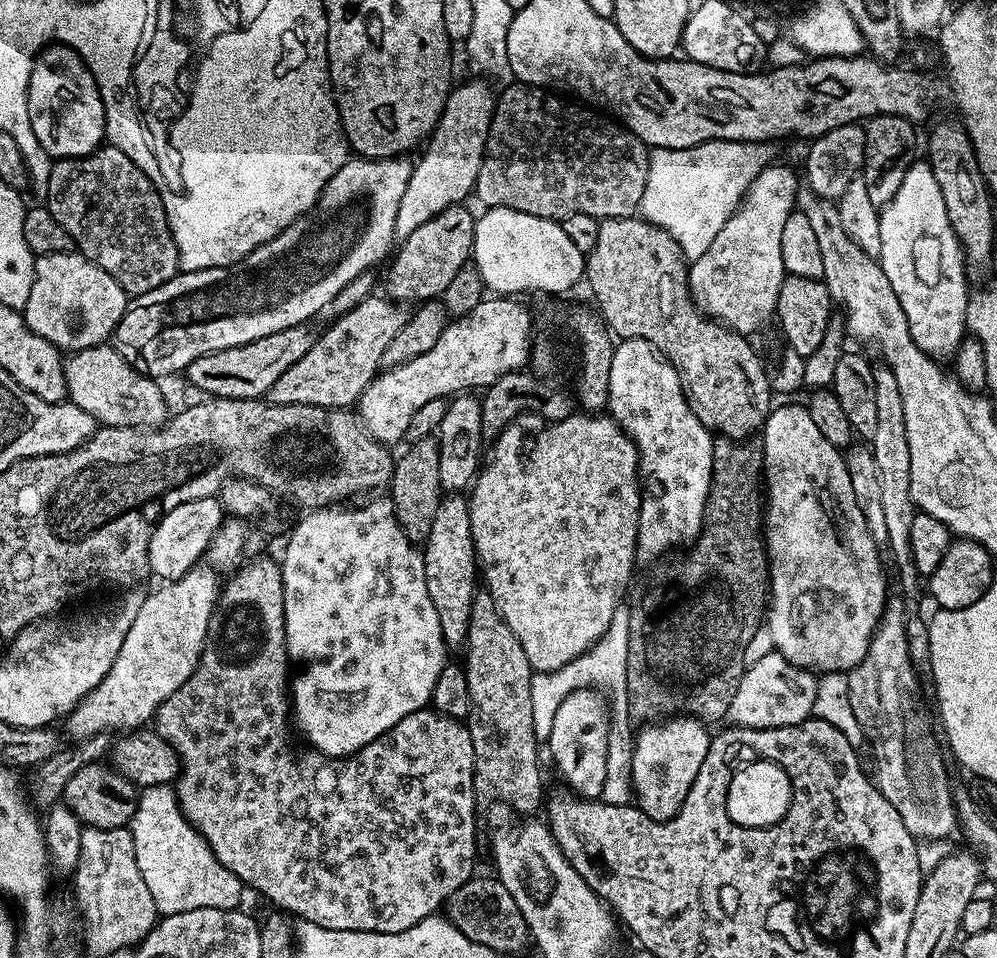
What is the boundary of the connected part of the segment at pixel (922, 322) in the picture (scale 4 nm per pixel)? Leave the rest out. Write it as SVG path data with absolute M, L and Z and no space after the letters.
M917 159L908 167L906 178L902 178L902 186L898 186L890 202L879 209L879 213L882 250L878 262L886 278L890 278L890 286L894 286L894 294L898 294L898 302L906 314L912 340L932 359L941 362L951 361L959 350L959 344L966 337L970 276L966 271L964 252L960 249L960 243L954 234L954 226L950 226L950 218L946 218L946 202L942 202L942 190L938 190L934 170L927 159Z

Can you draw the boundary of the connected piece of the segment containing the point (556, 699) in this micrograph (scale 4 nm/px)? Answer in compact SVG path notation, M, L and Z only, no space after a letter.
M615 635L603 636L594 646L593 654L585 654L574 658L566 666L562 666L557 672L540 674L532 682L532 705L534 706L534 730L537 741L547 741L550 730L554 726L554 714L558 714L558 706L571 692L578 691L579 688L590 688L593 690L603 690L605 693L612 692L610 696L611 720L608 730L609 743L616 744L620 736L628 732L628 687L626 686L626 654L628 653L627 639L615 640Z

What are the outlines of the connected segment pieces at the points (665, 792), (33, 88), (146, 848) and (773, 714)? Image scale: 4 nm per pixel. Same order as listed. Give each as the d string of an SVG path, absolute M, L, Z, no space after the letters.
M683 714L675 718L664 718L659 722L649 723L636 736L636 745L630 748L630 788L634 793L635 803L650 818L669 820L682 806L710 739L701 721Z
M53 43L32 63L28 83L28 121L34 130L34 138L38 138L49 158L65 160L89 156L93 148L105 143L100 92L94 87L92 74L86 70L83 58L76 55L74 49Z
M163 784L143 789L136 802L130 831L138 870L142 870L146 886L150 886L154 906L161 917L199 908L236 910L241 907L240 895L246 892L245 885L218 862L208 843L184 817L175 787Z
M774 650L745 667L734 702L730 702L727 723L737 728L781 728L807 720L813 715L817 681L809 669L794 666Z

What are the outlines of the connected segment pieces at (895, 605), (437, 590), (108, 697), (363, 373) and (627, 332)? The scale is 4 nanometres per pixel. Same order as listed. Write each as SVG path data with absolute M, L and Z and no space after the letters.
M900 598L895 600L889 599L885 603L884 611L881 615L879 624L876 625L876 631L872 634L872 641L870 646L866 650L866 658L862 658L862 662L858 662L858 666L847 673L849 682L849 700L850 706L854 712L854 717L857 718L861 730L864 731L865 737L870 741L872 740L873 748L872 752L876 755L876 776L874 772L874 783L877 788L880 789L880 793L888 799L890 806L894 806L894 810L898 810L898 814L902 814L902 822L906 822L906 830L910 830L910 834L919 838L921 841L930 840L943 840L951 837L952 827L953 830L957 827L957 817L955 810L955 802L953 800L954 784L948 781L948 764L944 761L944 754L946 756L945 749L936 741L936 732L938 736L938 728L932 725L932 718L934 722L934 712L928 709L928 704L924 701L924 692L922 687L922 681L917 676L914 668L914 664L910 660L910 651L907 646L907 634L906 626L904 625L904 602Z
M448 494L441 499L428 539L423 541L422 555L426 570L426 590L430 590L430 602L434 602L434 610L438 610L444 642L449 649L456 650L459 644L461 647L467 641L472 599L478 591L476 547L470 530L468 501L463 495Z
M207 566L191 568L181 580L165 583L164 588L145 595L140 612L134 618L130 630L126 634L126 642L122 642L122 650L118 650L118 658L114 658L114 666L102 678L102 682L85 700L80 701L66 717L68 732L73 741L79 742L99 732L111 733L112 728L120 730L136 730L155 717L156 712L194 674L200 656L204 652L204 643L208 641L210 629L214 624L214 613L218 608L221 577Z
M370 295L349 312L335 317L331 321L333 324L313 339L310 350L306 350L306 354L302 354L302 358L298 358L298 362L294 362L274 386L270 386L267 403L351 409L381 371L382 350L394 342L394 334L402 330L409 317L399 303L380 296Z
M627 216L601 220L598 226L598 242L594 250L586 253L584 268L586 285L592 291L600 307L598 316L609 333L620 340L645 340L650 342L678 374L678 382L690 410L709 432L737 442L747 441L761 431L768 413L774 407L770 376L764 373L764 364L752 349L752 340L725 328L718 320L704 315L692 301L688 291L689 265L680 255L680 247L661 228L643 218Z

